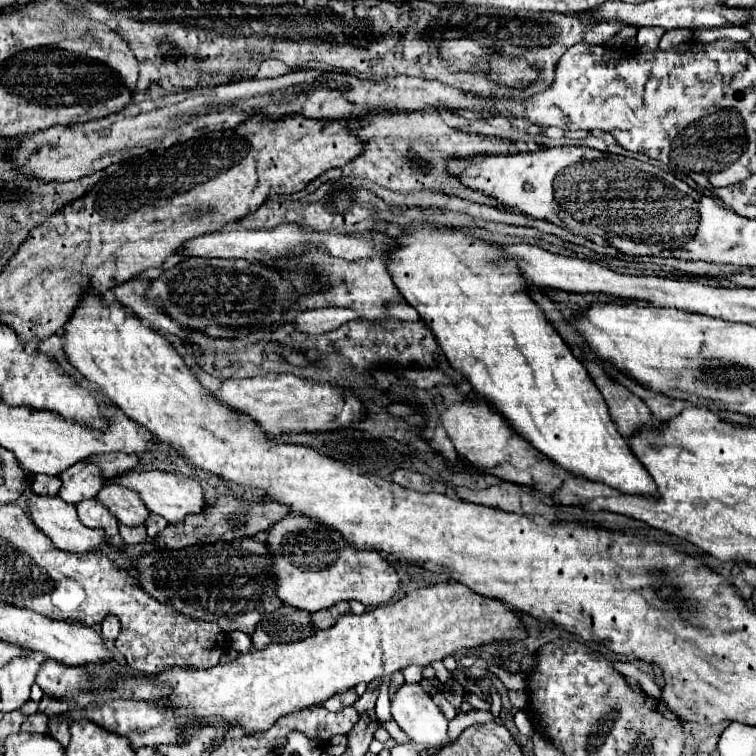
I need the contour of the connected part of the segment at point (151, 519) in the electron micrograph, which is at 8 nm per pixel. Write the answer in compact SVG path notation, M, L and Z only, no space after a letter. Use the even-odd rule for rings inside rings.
M149 514L147 520L145 520L145 528L147 528L147 536L149 538L155 538L165 526L167 526L167 522L157 514Z

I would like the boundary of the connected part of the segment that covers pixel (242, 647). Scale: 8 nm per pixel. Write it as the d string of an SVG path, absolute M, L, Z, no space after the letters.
M231 632L229 638L231 638L231 648L237 650L237 652L241 652L241 654L245 654L245 652L249 652L249 650L253 648L253 646L251 646L249 634L243 634L243 632Z

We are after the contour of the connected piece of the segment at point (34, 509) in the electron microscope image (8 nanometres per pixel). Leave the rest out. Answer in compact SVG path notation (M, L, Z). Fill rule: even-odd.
M31 496L27 500L27 512L31 516L31 522L37 530L41 530L55 548L65 550L65 552L91 552L91 550L99 550L99 546L105 542L105 534L103 530L97 528L87 528L79 518L77 518L77 510L73 504L63 502L59 496Z

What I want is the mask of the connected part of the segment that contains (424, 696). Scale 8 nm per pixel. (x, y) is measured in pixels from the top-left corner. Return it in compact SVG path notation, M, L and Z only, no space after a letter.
M403 684L391 698L393 720L419 744L439 748L447 740L449 720L421 684Z

